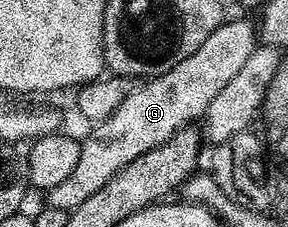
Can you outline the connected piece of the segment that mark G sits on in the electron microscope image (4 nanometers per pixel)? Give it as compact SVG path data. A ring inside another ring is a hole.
M226 20L183 63L175 63L171 71L158 77L142 80L123 99L119 111L107 119L96 122L93 129L81 141L79 163L71 170L71 175L59 183L59 187L51 187L47 191L49 205L53 209L68 211L79 207L90 195L95 195L111 175L115 175L131 159L139 159L139 155L147 155L155 147L167 143L171 135L180 129L192 126L204 118L207 107L219 91L223 91L232 77L243 68L243 62L251 56L259 44L259 29L249 21Z

